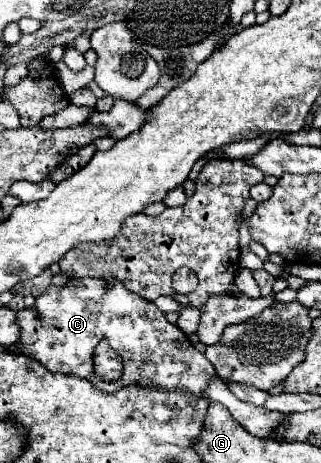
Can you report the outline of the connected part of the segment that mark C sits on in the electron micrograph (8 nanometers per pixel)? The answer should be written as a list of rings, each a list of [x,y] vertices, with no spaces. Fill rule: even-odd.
[[[77,278],[67,282],[63,288],[49,286],[35,300],[33,308],[23,308],[17,314],[17,324],[21,326],[21,340],[17,342],[17,348],[39,360],[47,370],[87,378],[103,392],[137,384],[143,388],[157,386],[163,390],[179,388],[205,396],[213,402],[221,402],[249,434],[277,440],[275,430],[289,418],[287,414],[237,400],[215,374],[205,354],[195,350],[187,336],[175,324],[169,324],[165,314],[153,302],[129,292],[119,280],[113,280],[111,286],[107,284],[109,282],[105,278]],[[103,338],[109,340],[109,344],[115,344],[115,352],[123,360],[123,374],[115,382],[103,382],[93,370],[93,348]]]

